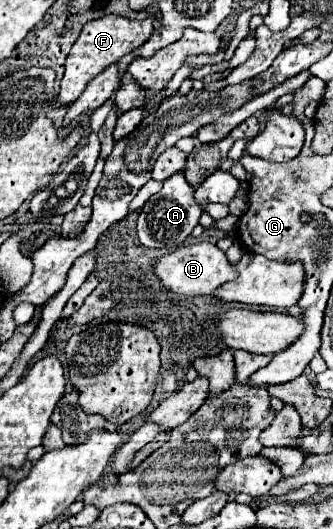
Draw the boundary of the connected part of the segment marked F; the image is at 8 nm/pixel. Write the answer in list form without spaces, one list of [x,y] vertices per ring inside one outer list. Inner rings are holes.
[[[103,16],[99,20],[93,20],[89,24],[83,26],[83,32],[79,34],[77,42],[73,44],[67,62],[65,62],[65,76],[61,80],[61,90],[55,98],[55,108],[59,106],[69,106],[77,100],[77,96],[85,90],[85,86],[89,84],[89,80],[93,80],[97,74],[101,74],[107,66],[119,62],[125,54],[133,52],[135,48],[139,48],[153,32],[153,18],[145,18],[145,20],[129,20],[123,16]]]

